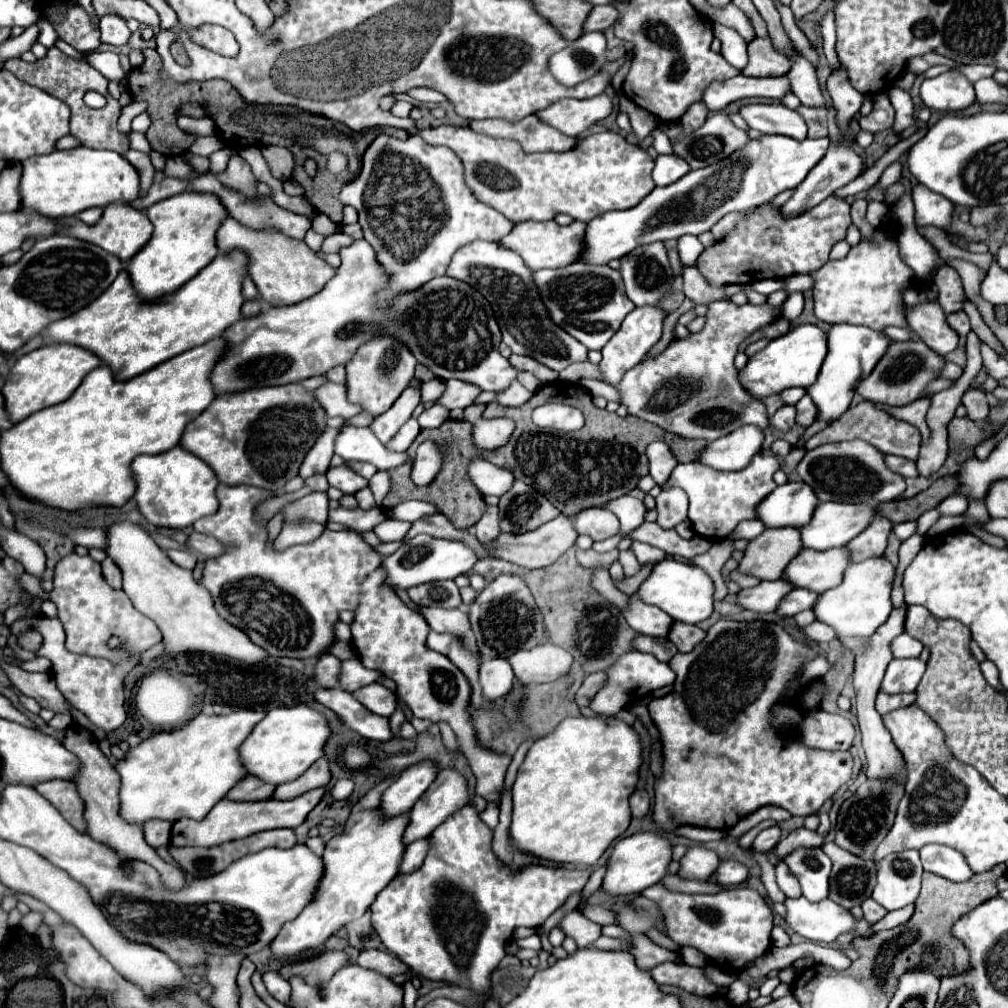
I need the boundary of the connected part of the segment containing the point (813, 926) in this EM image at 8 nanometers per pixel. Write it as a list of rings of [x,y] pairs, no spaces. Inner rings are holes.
[[[805,897],[787,899],[785,907],[787,907],[787,917],[785,917],[787,925],[795,933],[799,933],[801,937],[805,937],[809,941],[817,941],[817,943],[825,943],[827,945],[827,943],[833,943],[837,939],[837,935],[849,933],[849,931],[855,933],[857,937],[869,937],[869,935],[873,935],[873,925],[865,917],[861,917],[861,919],[853,917],[851,911],[847,911],[845,907],[833,903],[831,899],[823,899],[823,901],[817,901],[817,903],[807,901]]]

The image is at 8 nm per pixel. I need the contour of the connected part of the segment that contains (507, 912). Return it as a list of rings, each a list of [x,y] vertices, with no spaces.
[[[465,805],[429,835],[429,855],[425,863],[407,875],[397,875],[371,905],[371,923],[383,945],[393,951],[411,971],[425,979],[449,981],[465,989],[483,993],[489,989],[489,975],[505,957],[503,945],[511,939],[515,927],[541,927],[541,923],[561,907],[569,895],[579,893],[587,879],[587,871],[565,871],[561,867],[529,865],[521,873],[511,875],[509,869],[491,851],[493,831],[479,819],[479,813]]]

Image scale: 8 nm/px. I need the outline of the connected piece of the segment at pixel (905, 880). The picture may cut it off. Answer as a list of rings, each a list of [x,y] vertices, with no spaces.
[[[901,851],[877,861],[877,885],[873,899],[887,911],[913,903],[921,889],[919,851]]]

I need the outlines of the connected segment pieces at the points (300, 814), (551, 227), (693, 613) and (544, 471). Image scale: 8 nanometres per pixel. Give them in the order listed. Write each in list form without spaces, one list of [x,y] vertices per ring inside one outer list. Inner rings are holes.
[[[313,789],[307,791],[305,795],[299,795],[291,801],[259,801],[259,803],[239,803],[239,801],[229,801],[229,799],[221,799],[221,803],[217,803],[205,819],[201,821],[193,821],[193,819],[181,819],[173,823],[173,831],[171,831],[171,839],[169,845],[171,847],[217,847],[221,843],[227,841],[237,841],[237,839],[245,839],[253,833],[259,831],[269,831],[269,829],[293,829],[297,825],[301,825],[307,817],[307,813],[319,803],[323,795],[323,789]]]
[[[527,221],[527,223],[517,223],[513,227],[513,231],[509,235],[505,235],[505,239],[501,239],[499,243],[503,247],[509,247],[513,251],[517,251],[523,259],[523,263],[531,269],[557,269],[557,267],[565,267],[577,261],[577,255],[583,247],[583,233],[585,233],[585,223],[581,221],[573,221],[567,227],[557,225],[555,221]]]
[[[677,559],[659,561],[653,567],[651,575],[639,585],[635,595],[643,603],[659,607],[661,611],[665,611],[667,615],[671,615],[673,619],[677,619],[681,623],[695,625],[713,613],[713,581],[709,579],[709,575],[703,569],[691,567],[691,565],[677,561]]]
[[[545,385],[541,387],[525,405],[521,407],[503,407],[497,401],[487,403],[483,413],[485,417],[511,417],[517,425],[517,435],[509,439],[505,447],[497,451],[487,451],[485,461],[511,469],[515,479],[531,485],[541,495],[545,495],[563,515],[575,515],[581,509],[589,507],[603,507],[613,499],[627,495],[635,489],[637,481],[649,473],[649,461],[645,449],[653,441],[665,441],[671,451],[679,451],[679,463],[689,463],[697,457],[697,453],[707,445],[705,439],[685,439],[677,437],[655,423],[637,419],[633,415],[619,417],[617,413],[609,413],[607,409],[599,409],[593,405],[591,395],[581,391],[577,385]],[[559,395],[559,401],[571,403],[573,407],[581,407],[585,415],[585,425],[579,431],[567,435],[549,435],[541,433],[537,425],[531,421],[531,413],[535,407],[547,403]],[[617,461],[617,465],[615,465]],[[617,469],[617,473],[615,473]]]

